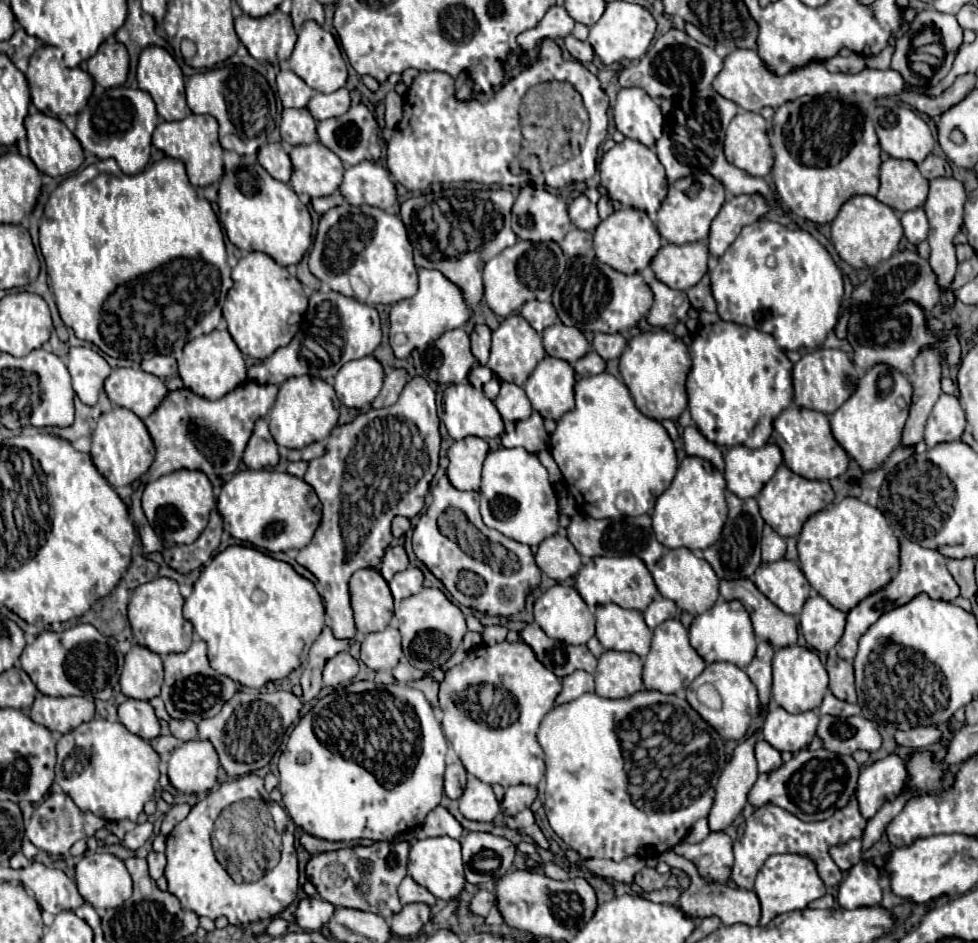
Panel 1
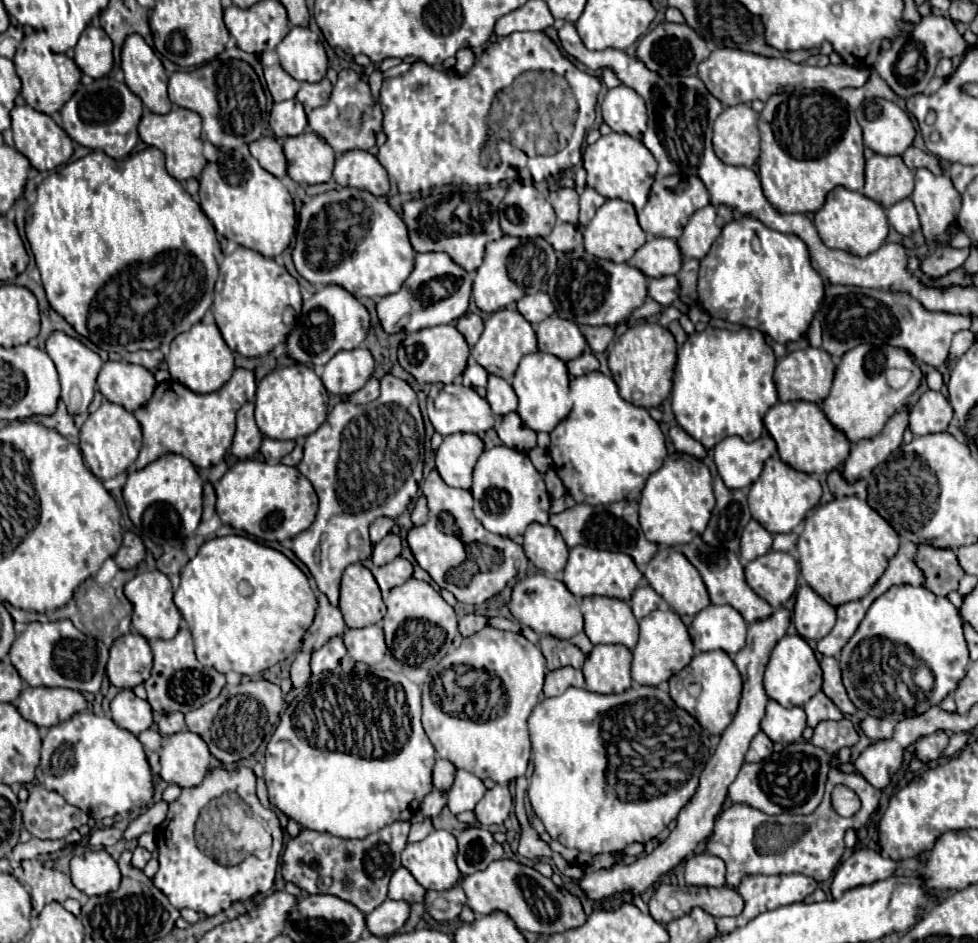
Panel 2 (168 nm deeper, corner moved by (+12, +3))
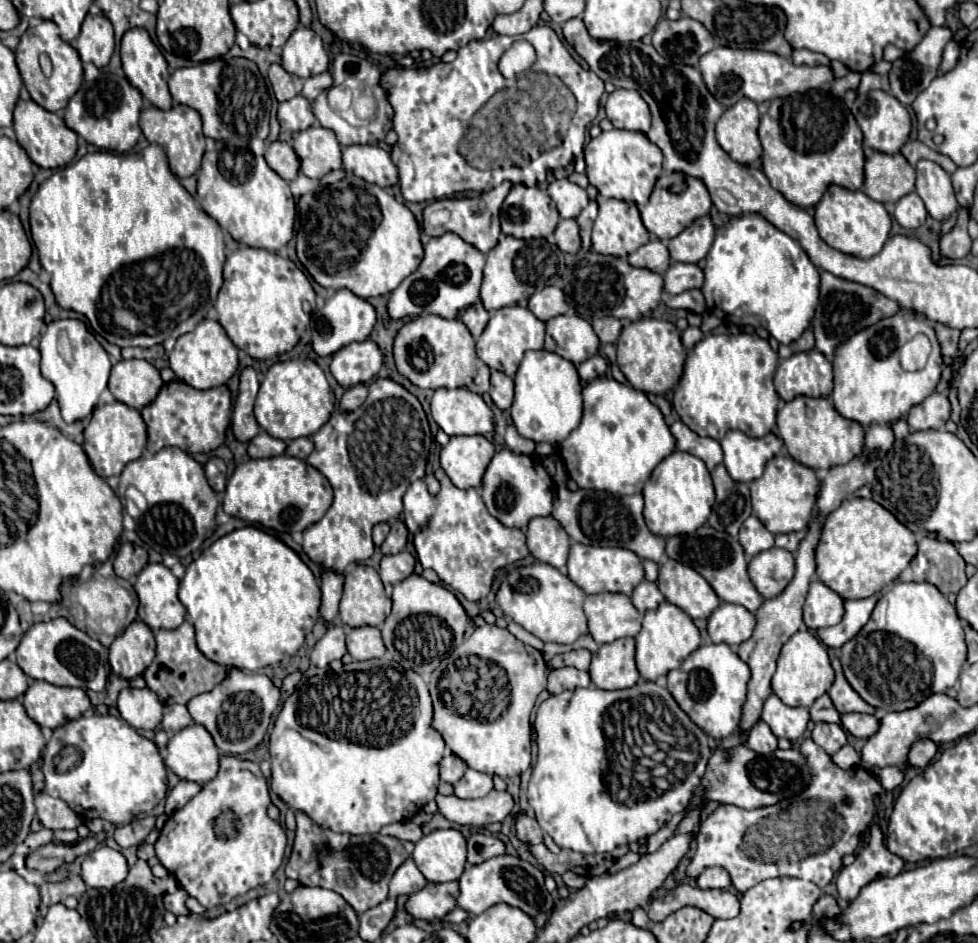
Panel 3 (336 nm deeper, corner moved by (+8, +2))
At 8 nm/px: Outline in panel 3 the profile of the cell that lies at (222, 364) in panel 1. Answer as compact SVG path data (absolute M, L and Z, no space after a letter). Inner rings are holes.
M204 318L192 332L180 336L174 350L170 352L170 368L174 374L186 384L200 390L226 384L236 374L238 367L238 348L232 344L232 340L228 340L224 328L216 320L208 318Z

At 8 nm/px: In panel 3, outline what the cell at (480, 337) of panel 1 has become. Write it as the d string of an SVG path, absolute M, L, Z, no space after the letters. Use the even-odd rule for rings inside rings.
M474 304L474 306L470 306L470 308L464 310L464 314L462 314L460 320L468 326L470 334L472 334L474 340L476 340L476 338L480 336L480 332L482 332L482 330L486 328L486 324L488 324L488 312L484 310L482 304Z

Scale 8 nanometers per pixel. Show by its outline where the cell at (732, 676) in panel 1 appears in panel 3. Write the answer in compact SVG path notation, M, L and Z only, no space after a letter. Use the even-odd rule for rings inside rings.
M702 644L680 668L668 672L668 690L696 726L720 740L734 734L740 726L748 680L748 664L744 664L728 644Z

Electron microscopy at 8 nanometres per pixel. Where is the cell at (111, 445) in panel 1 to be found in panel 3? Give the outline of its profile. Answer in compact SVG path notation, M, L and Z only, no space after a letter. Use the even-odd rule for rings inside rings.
M112 402L112 404L104 404L104 406L96 406L90 424L84 430L84 452L90 460L90 464L94 466L96 474L102 478L120 474L122 468L132 462L138 460L144 450L146 450L146 424L140 416L140 412L136 408L130 408L122 402Z

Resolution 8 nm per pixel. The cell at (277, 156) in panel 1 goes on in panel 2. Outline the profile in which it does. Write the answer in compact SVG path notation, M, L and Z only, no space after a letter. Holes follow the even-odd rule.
M260 137L256 143L250 143L250 153L268 173L278 179L286 175L286 157L274 137Z

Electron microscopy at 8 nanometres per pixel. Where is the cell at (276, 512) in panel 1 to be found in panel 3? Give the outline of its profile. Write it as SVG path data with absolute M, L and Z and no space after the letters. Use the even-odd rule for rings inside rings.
M280 454L256 458L236 466L224 492L224 512L272 532L302 532L318 522L332 504L332 486L326 476L304 460Z

